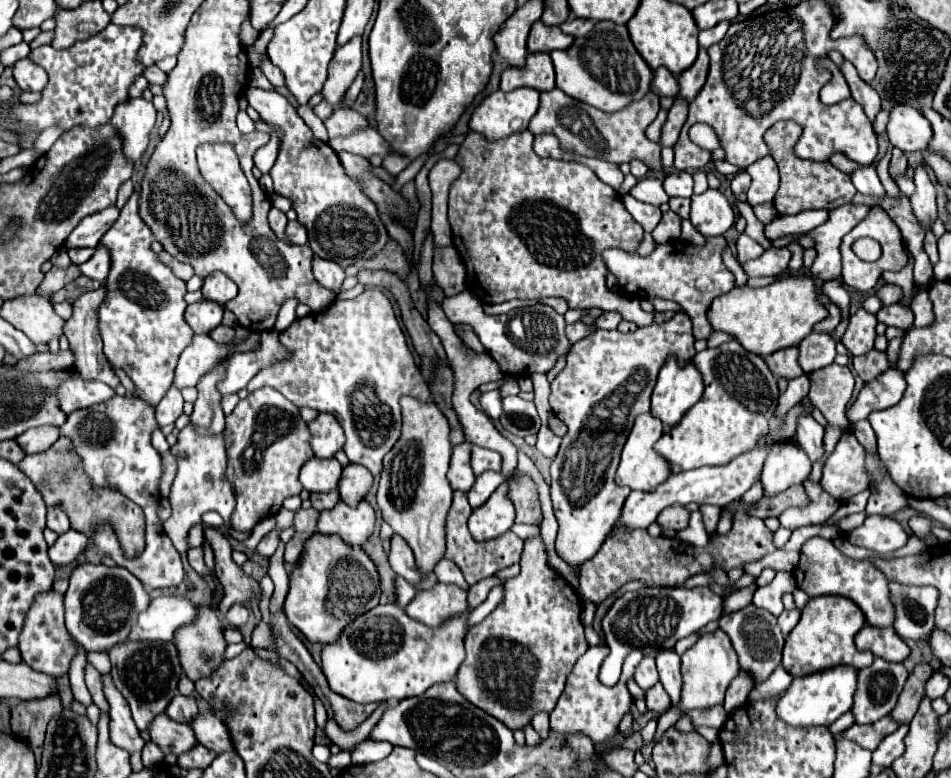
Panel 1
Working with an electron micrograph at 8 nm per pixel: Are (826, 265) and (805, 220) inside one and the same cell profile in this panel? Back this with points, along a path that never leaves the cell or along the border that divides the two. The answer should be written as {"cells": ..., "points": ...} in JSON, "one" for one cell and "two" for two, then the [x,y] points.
{"cells":"two","points":[[808,234],[810,231],[812,231],[812,229],[815,229],[816,227],[823,225],[828,220],[830,210]]}

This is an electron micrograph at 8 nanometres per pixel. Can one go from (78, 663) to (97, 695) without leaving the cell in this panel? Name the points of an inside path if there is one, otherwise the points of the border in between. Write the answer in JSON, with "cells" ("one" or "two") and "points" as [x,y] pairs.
{"cells":"two","points":[[88,663],[86,663],[86,671],[84,671],[86,676],[84,679],[86,679],[86,687],[88,687],[94,703]]}

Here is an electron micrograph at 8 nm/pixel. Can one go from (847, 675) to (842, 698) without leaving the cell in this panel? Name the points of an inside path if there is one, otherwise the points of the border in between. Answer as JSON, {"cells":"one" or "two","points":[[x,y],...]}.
{"cells":"one","points":[[843,687]]}

